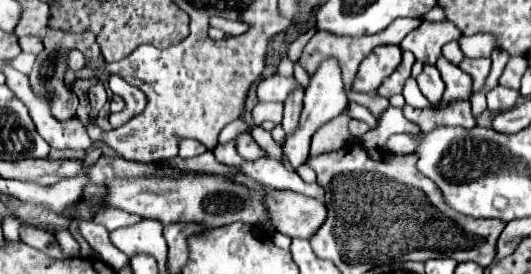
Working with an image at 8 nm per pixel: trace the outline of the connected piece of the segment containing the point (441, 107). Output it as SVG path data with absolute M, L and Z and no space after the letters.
M440 101L436 105L430 105L426 109L414 109L410 105L404 105L404 115L418 123L420 130L430 132L436 127L464 127L464 129L472 129L476 127L476 121L472 117L470 111L470 101Z

